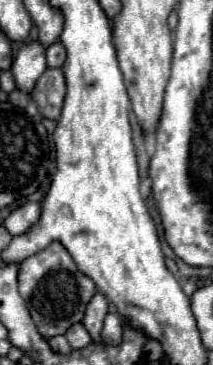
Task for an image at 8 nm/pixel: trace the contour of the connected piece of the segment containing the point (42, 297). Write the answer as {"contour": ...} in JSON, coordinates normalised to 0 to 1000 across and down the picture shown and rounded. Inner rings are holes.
{"contour":[[[249,660],[230,677],[211,677],[192,693],[164,693],[99,715],[89,726],[89,803],[117,819],[146,874],[164,896],[183,901],[202,929],[239,929],[258,918],[305,918],[315,901],[352,885],[380,885],[399,868],[399,847],[437,808],[455,803],[446,775],[399,759],[324,688],[277,666]]]}

